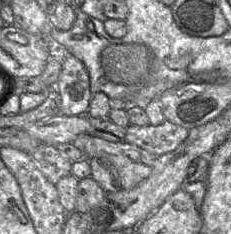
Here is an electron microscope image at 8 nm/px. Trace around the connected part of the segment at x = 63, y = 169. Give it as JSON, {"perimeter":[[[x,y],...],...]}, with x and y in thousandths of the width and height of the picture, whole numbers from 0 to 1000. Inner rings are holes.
{"perimeter":[[[177,615],[143,650],[117,650],[190,744],[199,765],[242,791],[255,769],[307,744],[312,692],[273,667],[234,620]]]}

